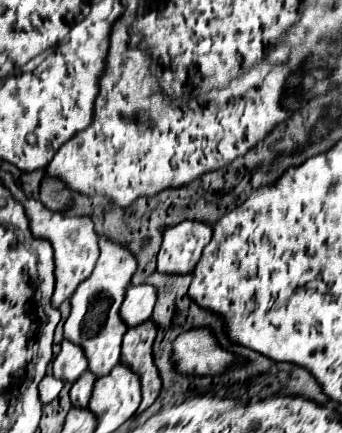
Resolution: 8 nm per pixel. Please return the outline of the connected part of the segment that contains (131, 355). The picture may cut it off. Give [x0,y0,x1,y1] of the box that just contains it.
[120,320,162,414]

